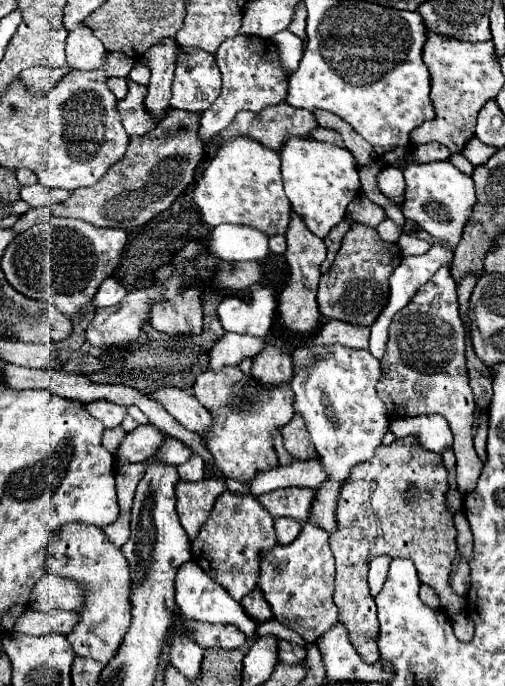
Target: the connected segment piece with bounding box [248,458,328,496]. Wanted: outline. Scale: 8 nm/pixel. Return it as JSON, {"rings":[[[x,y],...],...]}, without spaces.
{"rings":[[[312,458],[312,460],[294,460],[288,466],[260,472],[248,486],[254,496],[260,496],[264,492],[288,486],[318,488],[324,480],[328,480],[328,472],[324,472],[324,466],[320,464],[318,458]]]}

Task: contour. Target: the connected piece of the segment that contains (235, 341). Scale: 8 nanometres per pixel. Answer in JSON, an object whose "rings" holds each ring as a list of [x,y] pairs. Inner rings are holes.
{"rings":[[[232,332],[224,334],[210,350],[210,368],[220,370],[220,366],[236,366],[244,358],[254,358],[262,348],[266,346],[266,340],[260,340],[256,336],[236,336]]]}

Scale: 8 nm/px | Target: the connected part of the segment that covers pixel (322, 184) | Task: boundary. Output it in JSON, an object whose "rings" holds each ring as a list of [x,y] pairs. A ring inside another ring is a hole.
{"rings":[[[292,136],[286,140],[280,156],[284,190],[292,204],[292,210],[302,218],[310,232],[324,240],[330,228],[334,228],[346,216],[348,204],[356,200],[360,192],[360,180],[356,176],[352,154],[332,144]]]}

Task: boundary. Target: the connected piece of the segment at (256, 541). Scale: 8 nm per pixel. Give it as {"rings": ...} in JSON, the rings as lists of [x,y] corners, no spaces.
{"rings":[[[224,492],[206,524],[202,526],[198,538],[192,542],[192,558],[198,566],[214,578],[220,586],[224,586],[234,600],[242,600],[248,592],[252,592],[258,584],[260,576],[260,560],[262,554],[276,546],[274,518],[254,496],[242,496],[234,492]]]}

